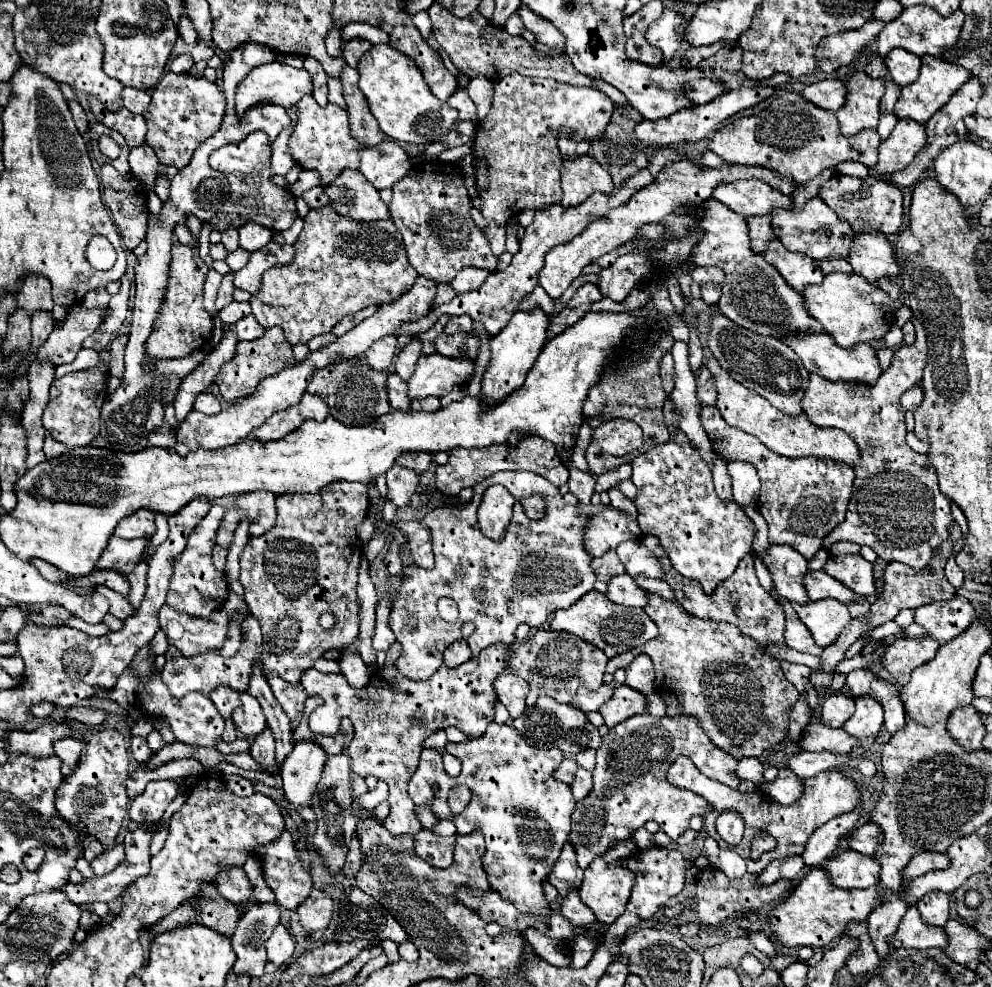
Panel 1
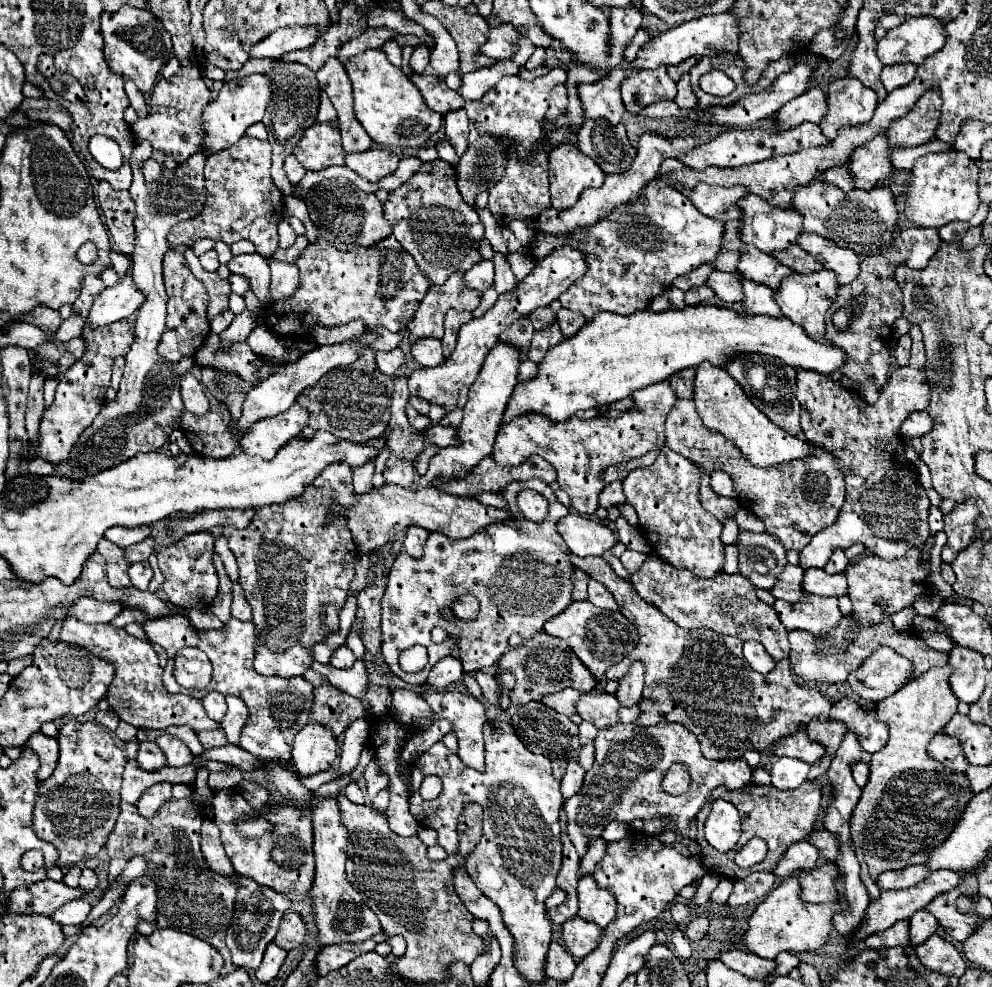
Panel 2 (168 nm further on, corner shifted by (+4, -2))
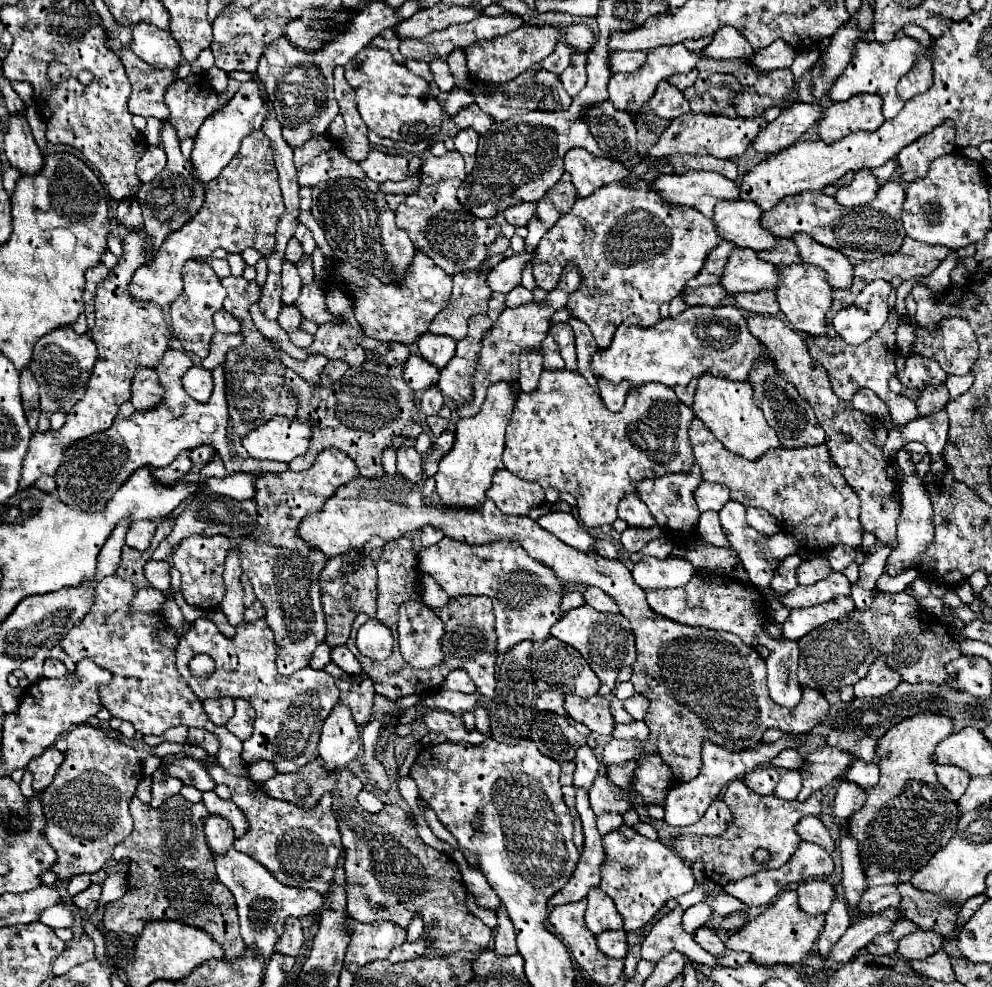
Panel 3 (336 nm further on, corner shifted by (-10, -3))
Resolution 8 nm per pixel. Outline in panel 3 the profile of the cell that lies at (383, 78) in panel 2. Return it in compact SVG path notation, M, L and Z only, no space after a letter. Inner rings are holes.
M364 48L346 66L346 80L356 92L356 106L360 118L382 138L394 142L420 142L440 132L444 112L440 102L432 96L430 86L424 78L412 74L406 66L400 66L388 50Z

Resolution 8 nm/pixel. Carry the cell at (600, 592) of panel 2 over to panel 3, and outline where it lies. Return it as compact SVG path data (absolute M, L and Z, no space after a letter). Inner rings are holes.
M590 586L590 588L586 588L586 592L582 596L584 596L584 604L592 606L594 610L608 612L608 614L618 614L618 606L614 604L614 600L606 592L598 592L598 588Z

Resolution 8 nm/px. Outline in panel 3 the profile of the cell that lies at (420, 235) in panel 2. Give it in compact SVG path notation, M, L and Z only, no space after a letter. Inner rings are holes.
M430 150L422 154L422 182L414 196L406 200L396 210L396 226L406 230L410 240L414 240L416 250L428 254L446 274L474 270L482 264L488 254L490 244L500 234L500 226L494 220L480 220L468 214L456 198L458 186L464 182L464 160L456 150L444 156L434 156Z

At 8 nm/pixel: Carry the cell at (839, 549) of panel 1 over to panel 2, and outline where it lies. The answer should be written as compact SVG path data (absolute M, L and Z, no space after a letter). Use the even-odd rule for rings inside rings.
M836 549L836 551L832 553L832 557L828 559L828 563L824 565L824 571L828 571L828 573L838 573L838 571L844 571L848 565L850 565L850 561L846 559L844 549Z

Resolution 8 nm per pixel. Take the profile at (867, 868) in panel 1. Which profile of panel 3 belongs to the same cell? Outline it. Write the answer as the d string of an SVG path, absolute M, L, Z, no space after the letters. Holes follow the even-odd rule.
M808 880L798 884L798 908L810 916L826 914L834 900L834 886L824 880Z

